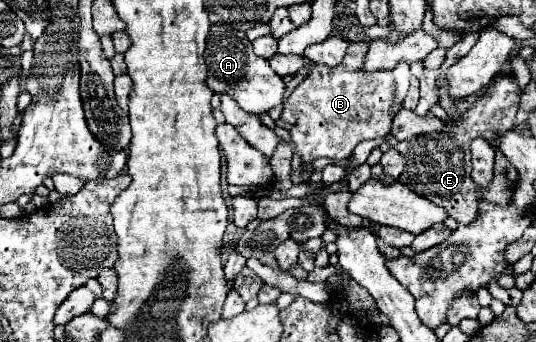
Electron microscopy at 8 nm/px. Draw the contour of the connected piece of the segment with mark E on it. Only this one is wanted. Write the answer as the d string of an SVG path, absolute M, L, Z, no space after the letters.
M512 71L500 73L498 79L486 89L484 97L474 101L474 105L466 111L464 119L458 121L456 127L448 127L442 133L422 135L408 139L406 145L390 147L380 159L380 165L386 175L398 179L418 195L424 195L426 199L432 199L438 205L444 205L458 223L470 225L478 217L480 203L496 203L496 205L510 205L512 195L518 183L518 171L514 171L514 165L498 151L496 155L496 167L494 177L486 187L480 187L472 179L472 165L470 165L470 141L476 137L482 137L490 143L496 143L498 137L514 129L516 111L520 101L520 89L512 75Z

